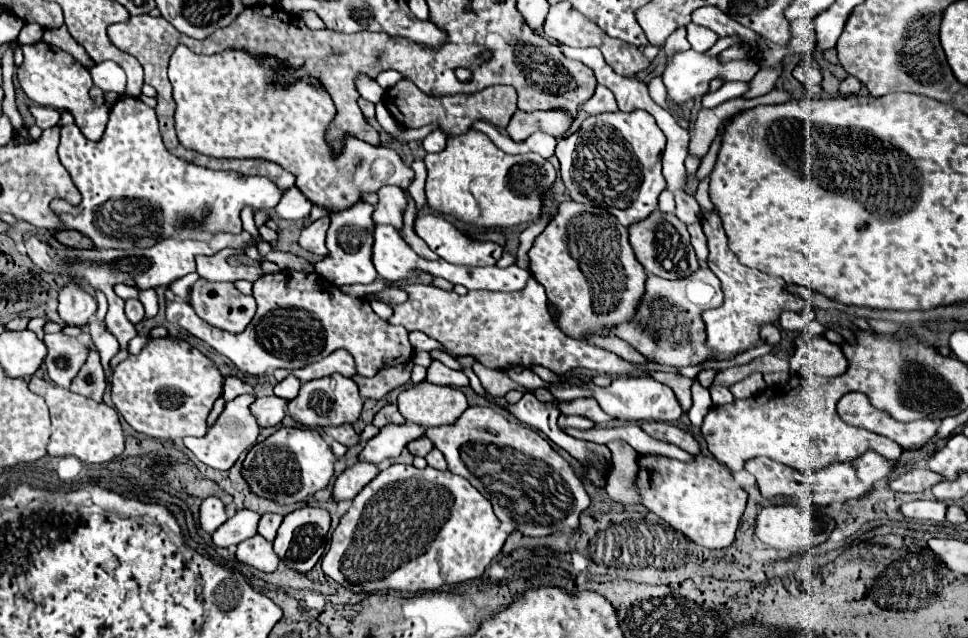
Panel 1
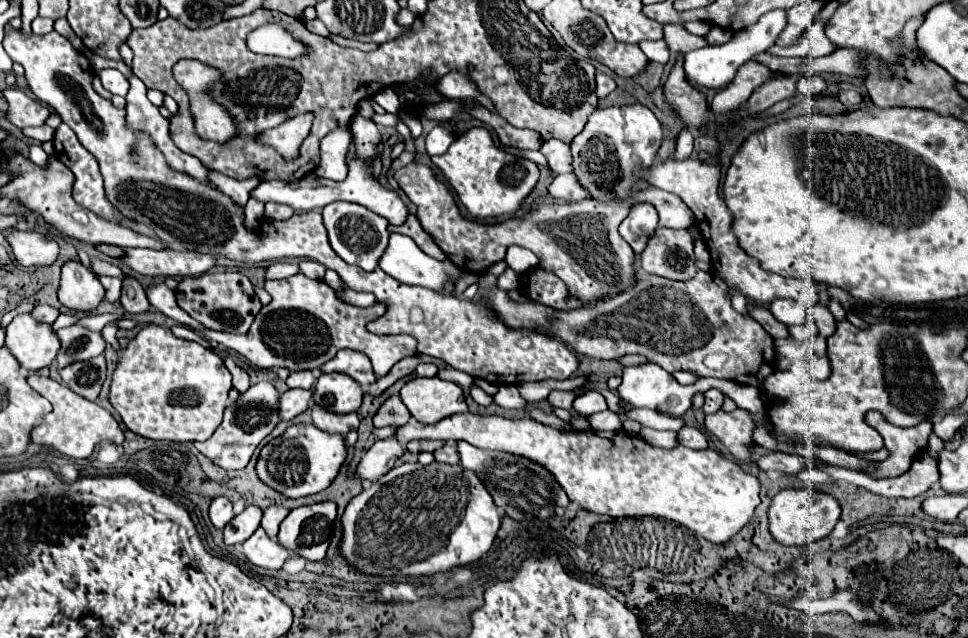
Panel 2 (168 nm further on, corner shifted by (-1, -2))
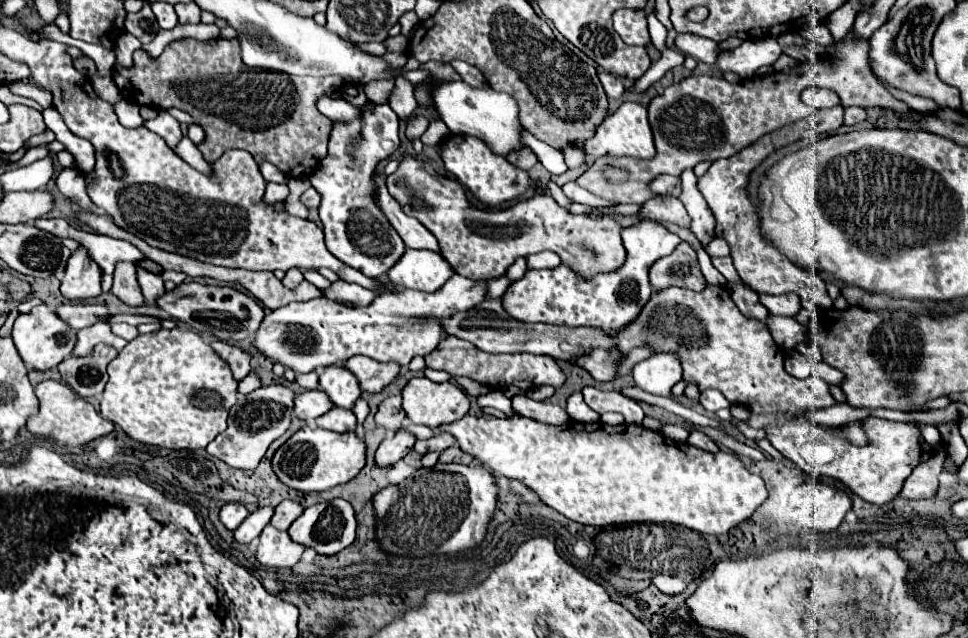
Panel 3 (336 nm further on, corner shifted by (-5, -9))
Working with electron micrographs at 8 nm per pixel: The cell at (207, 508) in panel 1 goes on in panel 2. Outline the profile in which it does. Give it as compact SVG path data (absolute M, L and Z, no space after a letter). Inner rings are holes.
M214 498L212 504L210 504L210 520L212 524L222 530L232 518L234 518L234 510L232 510L232 502L228 498Z

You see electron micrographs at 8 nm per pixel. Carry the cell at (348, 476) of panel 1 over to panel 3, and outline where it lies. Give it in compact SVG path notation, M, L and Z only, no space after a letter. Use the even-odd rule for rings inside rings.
M406 429L396 431L392 437L386 437L376 449L376 463L384 467L394 465L414 447L414 443L416 443L416 437L410 431Z

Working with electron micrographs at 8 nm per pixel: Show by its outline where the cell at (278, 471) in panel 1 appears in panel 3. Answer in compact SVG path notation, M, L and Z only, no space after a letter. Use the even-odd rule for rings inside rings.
M302 427L294 433L274 455L272 459L274 473L282 483L294 487L298 491L326 491L336 485L348 483L352 477L360 473L366 463L366 443L356 433L334 433L324 431L320 427Z

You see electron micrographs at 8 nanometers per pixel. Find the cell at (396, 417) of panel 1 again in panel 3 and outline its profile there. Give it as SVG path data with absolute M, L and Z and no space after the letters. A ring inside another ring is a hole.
M388 397L380 403L378 413L376 413L376 425L388 429L388 431L398 431L402 429L402 423L406 419L406 413L402 409L402 397Z

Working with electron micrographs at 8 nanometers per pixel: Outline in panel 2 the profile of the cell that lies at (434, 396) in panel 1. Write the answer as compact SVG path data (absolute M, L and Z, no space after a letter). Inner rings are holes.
M412 378L400 390L410 414L422 424L436 424L452 414L468 412L464 392L458 384L440 378Z

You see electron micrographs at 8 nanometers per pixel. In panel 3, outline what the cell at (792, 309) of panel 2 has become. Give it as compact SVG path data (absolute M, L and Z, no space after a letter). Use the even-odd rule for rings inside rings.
M784 293L784 295L760 295L760 303L772 313L782 317L794 317L800 311L800 297L796 293Z

